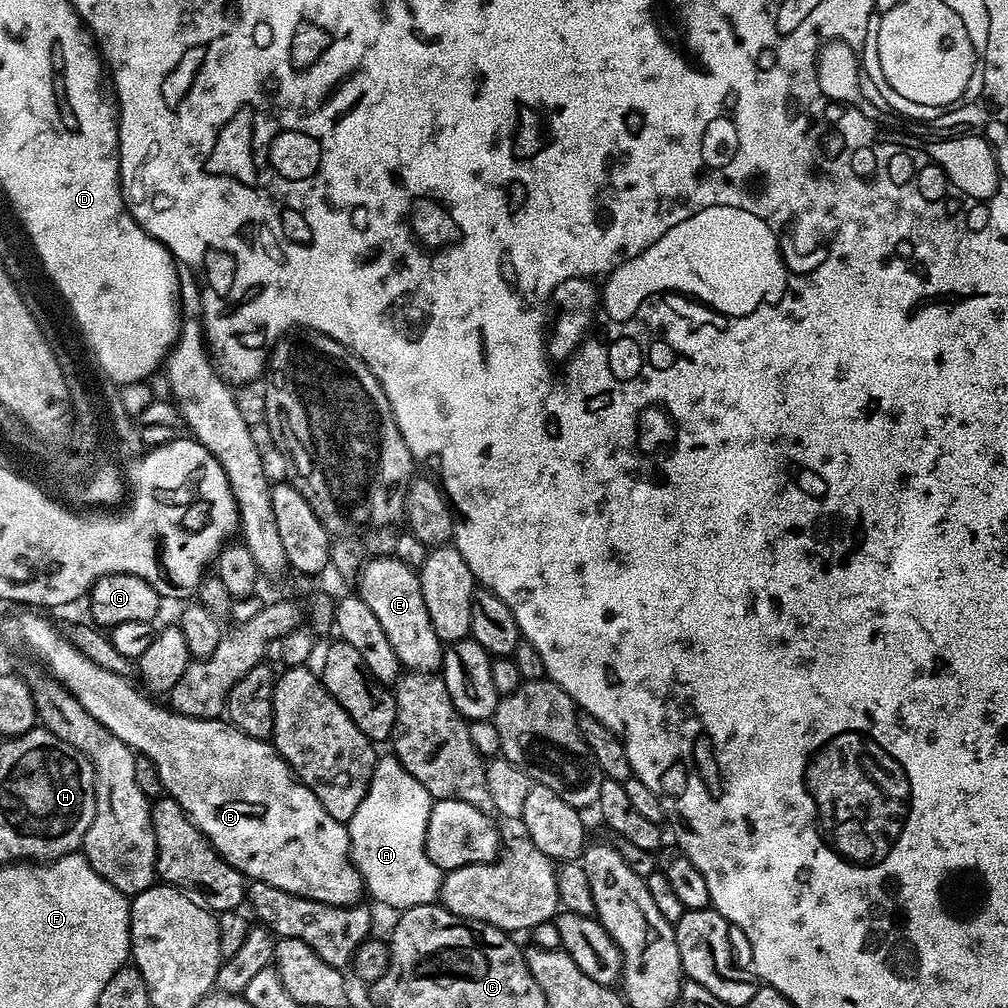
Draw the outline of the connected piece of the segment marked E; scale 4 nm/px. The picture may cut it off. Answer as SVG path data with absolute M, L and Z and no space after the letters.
M378 556L365 560L358 575L358 595L374 610L378 622L382 622L382 630L386 630L386 638L390 638L390 646L394 646L394 654L398 654L401 665L408 672L435 673L443 665L445 645L434 634L434 626L430 626L430 614L426 611L426 598L422 598L422 586L417 569L406 566L390 556Z

